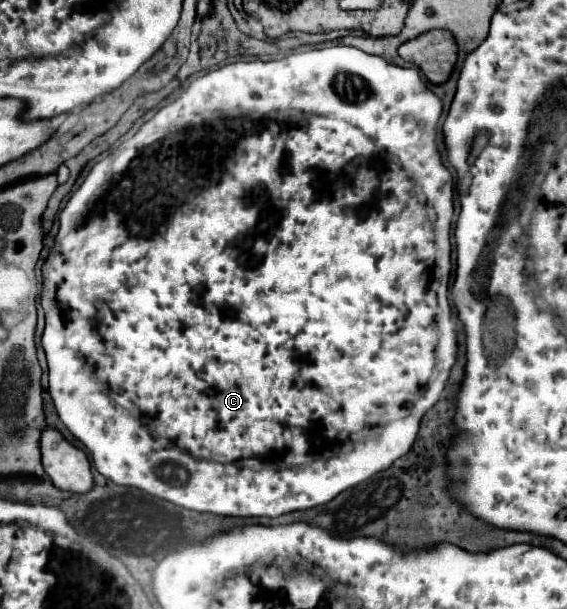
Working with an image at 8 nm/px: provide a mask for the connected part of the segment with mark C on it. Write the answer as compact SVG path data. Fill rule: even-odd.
M352 46L307 50L270 62L232 57L217 65L216 70L205 69L182 82L177 89L178 95L182 88L186 87L186 90L162 106L134 138L125 140L96 163L84 184L72 194L60 212L60 230L54 248L42 266L42 294L48 290L56 298L56 302L52 298L42 298L45 312L42 348L46 350L50 396L56 412L64 426L90 450L94 466L102 476L120 486L134 486L150 496L166 498L188 510L214 512L220 516L280 516L326 504L340 492L386 470L396 458L404 456L418 434L420 418L426 414L424 410L432 408L439 400L450 376L450 368L456 362L457 333L452 324L447 286L452 268L452 176L442 164L434 142L442 102L426 88L416 68L398 68L380 56L366 54ZM165 157L174 159L174 170L162 170ZM126 410L138 416L144 424L156 424L156 430L166 438L146 428L138 418L126 414Z

